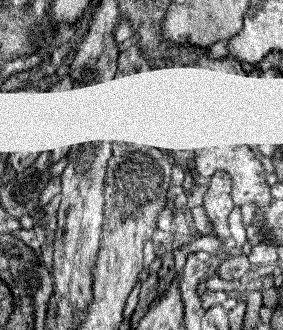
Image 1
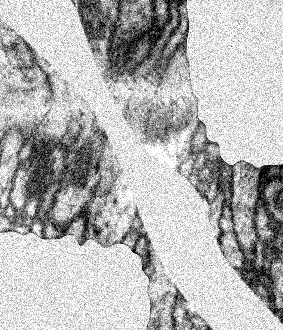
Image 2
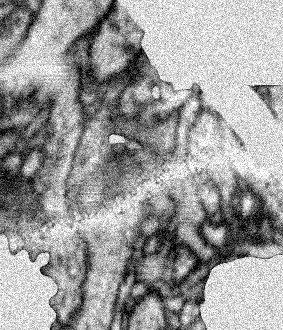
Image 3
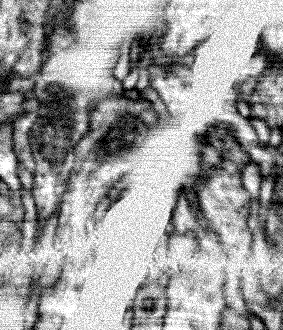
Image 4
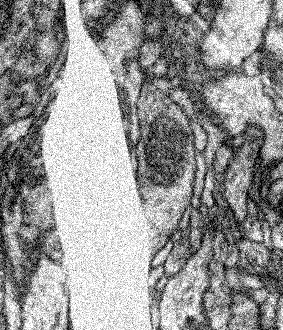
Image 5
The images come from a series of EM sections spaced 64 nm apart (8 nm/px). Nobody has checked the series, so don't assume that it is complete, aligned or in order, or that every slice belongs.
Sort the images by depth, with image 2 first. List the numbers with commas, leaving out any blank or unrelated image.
2, 4, 5, 1, 3

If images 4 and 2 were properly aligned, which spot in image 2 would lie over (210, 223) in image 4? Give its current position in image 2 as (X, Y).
(230, 193)

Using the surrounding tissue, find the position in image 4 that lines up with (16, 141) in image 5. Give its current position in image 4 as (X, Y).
(25, 118)

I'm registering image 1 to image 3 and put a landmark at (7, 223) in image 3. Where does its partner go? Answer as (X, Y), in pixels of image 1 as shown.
(40, 219)

